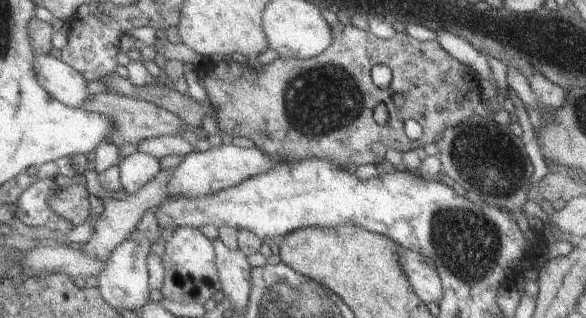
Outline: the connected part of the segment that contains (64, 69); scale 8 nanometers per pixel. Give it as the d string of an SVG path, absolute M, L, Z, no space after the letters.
M32 54L32 66L42 90L68 107L80 107L90 96L86 80L69 65L46 54Z

